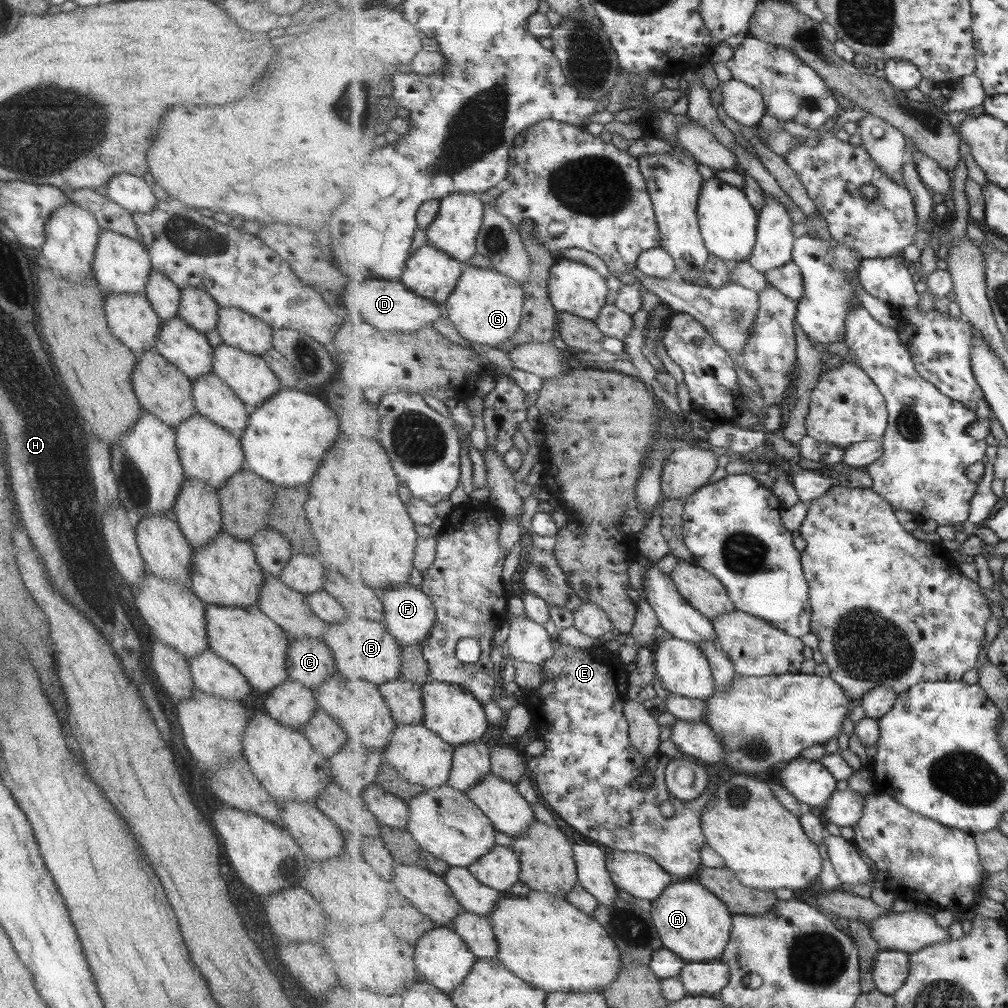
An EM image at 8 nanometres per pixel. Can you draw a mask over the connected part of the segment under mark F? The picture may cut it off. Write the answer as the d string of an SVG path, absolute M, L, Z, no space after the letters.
M408 583L380 593L385 606L384 622L390 633L397 638L402 648L412 645L422 647L438 618L431 597L423 593L419 586Z

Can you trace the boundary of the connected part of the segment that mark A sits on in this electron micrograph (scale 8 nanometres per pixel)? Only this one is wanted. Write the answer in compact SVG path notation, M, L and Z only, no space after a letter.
M672 882L649 908L663 947L669 948L687 963L721 960L733 931L734 913L714 892L699 882Z

